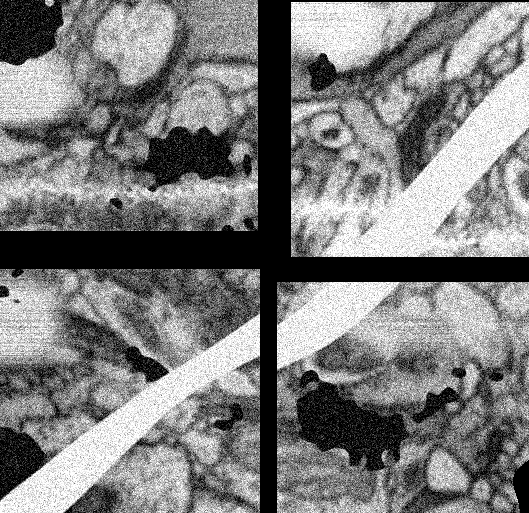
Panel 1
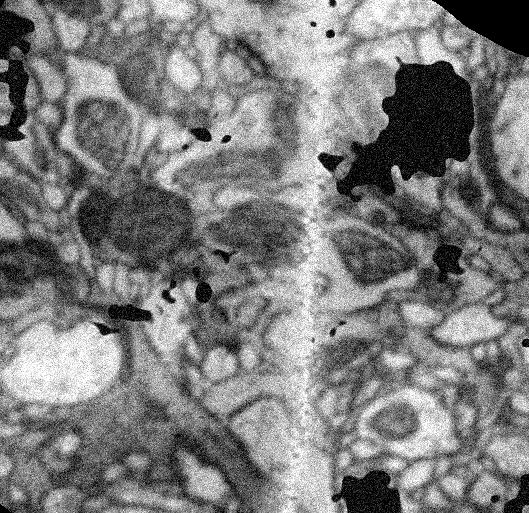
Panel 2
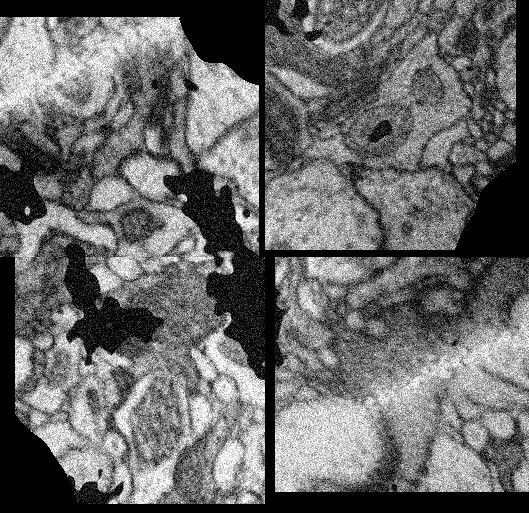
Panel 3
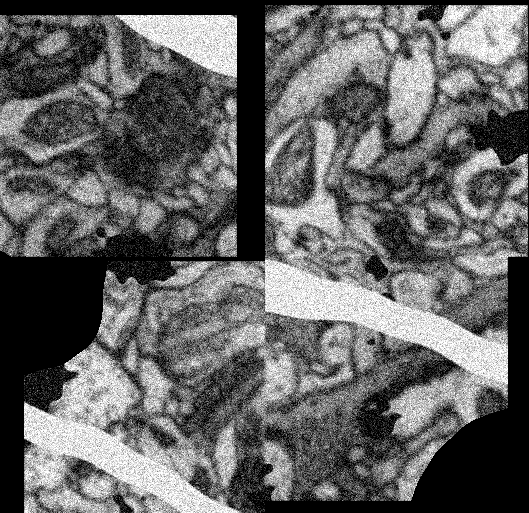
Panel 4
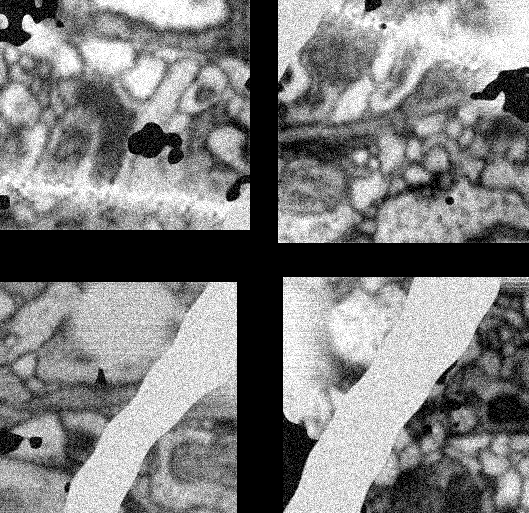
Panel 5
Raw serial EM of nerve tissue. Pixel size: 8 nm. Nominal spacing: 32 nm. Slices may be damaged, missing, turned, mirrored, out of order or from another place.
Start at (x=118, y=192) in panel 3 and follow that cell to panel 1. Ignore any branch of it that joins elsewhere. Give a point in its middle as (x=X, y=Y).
(x=420, y=307)

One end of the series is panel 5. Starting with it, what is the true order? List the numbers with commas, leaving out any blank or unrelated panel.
5, 1, 4, 2, 3

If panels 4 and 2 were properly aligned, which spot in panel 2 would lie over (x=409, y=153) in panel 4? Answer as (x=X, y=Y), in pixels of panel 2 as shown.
(x=423, y=345)

